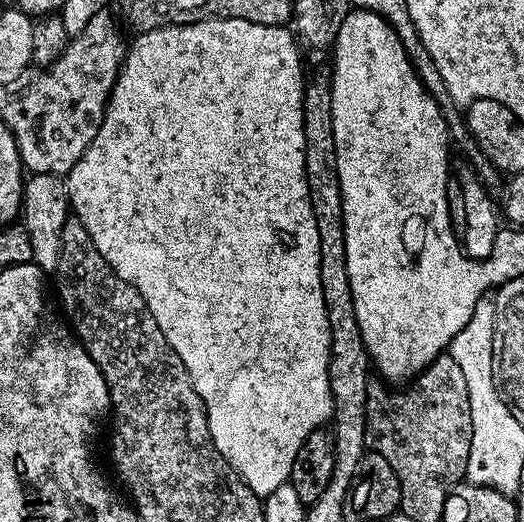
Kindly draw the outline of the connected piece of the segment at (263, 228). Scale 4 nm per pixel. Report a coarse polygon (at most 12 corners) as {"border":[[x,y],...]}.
{"border":[[142,32],[67,177],[256,496],[333,414],[301,56]]}

